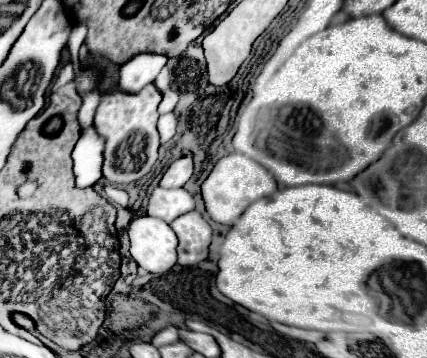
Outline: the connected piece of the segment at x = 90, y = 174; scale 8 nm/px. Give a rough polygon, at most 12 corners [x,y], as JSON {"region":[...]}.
{"region":[[82,131],[72,151],[78,187],[102,179],[104,137]]}

